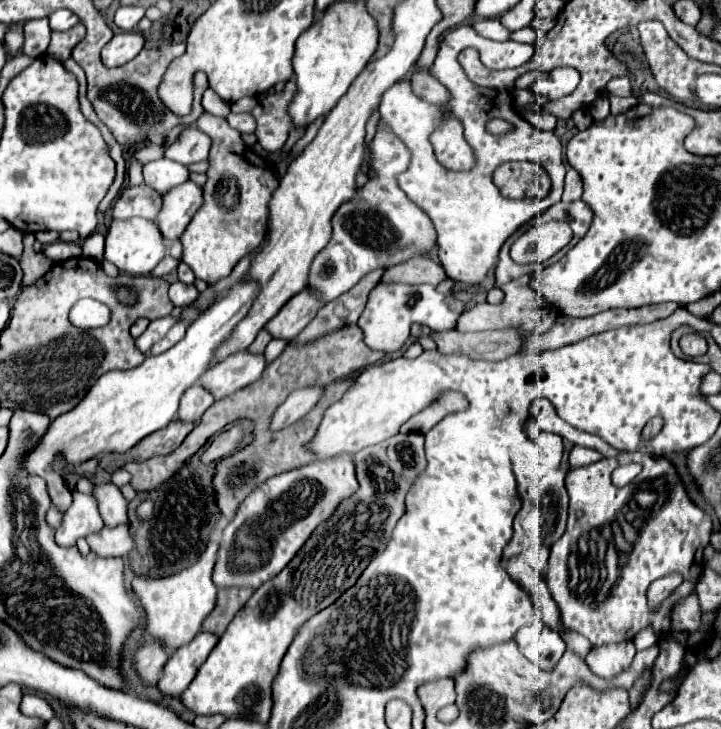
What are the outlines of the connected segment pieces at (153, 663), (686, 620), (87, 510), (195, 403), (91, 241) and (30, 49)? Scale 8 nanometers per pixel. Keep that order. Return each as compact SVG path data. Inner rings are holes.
M150 642L144 648L140 648L140 652L134 654L132 666L140 674L144 686L154 686L168 658L170 652L166 652L166 648L160 642Z
M692 592L690 596L686 596L684 600L680 600L672 610L670 610L670 632L692 632L700 626L700 604L698 604L698 596Z
M76 494L72 506L64 512L62 524L56 530L56 544L76 546L78 538L86 538L92 532L98 532L104 526L98 504L90 494Z
M194 384L192 388L188 388L188 392L184 392L176 418L184 422L198 422L208 406L212 406L212 394L206 392L200 384Z
M94 232L92 236L88 236L82 244L82 252L86 258L94 258L94 260L102 260L104 258L104 236Z
M48 18L29 20L24 26L24 52L32 58L42 56L50 42L50 26Z

